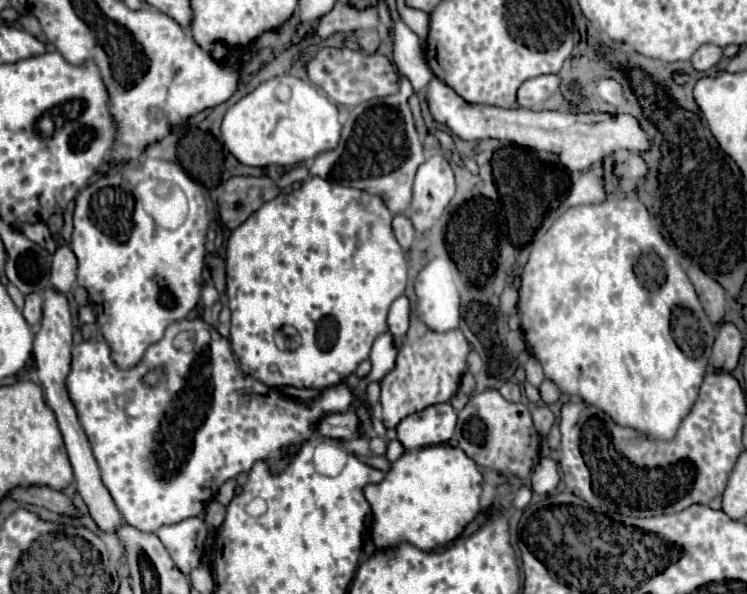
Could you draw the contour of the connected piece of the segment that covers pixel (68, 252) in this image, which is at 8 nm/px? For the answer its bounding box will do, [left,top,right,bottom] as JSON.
[51,244,77,294]

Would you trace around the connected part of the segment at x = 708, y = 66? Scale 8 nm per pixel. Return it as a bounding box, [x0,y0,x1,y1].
[691,44,723,72]

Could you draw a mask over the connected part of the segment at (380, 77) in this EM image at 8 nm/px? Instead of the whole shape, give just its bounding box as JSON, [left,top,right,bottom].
[307,48,399,106]

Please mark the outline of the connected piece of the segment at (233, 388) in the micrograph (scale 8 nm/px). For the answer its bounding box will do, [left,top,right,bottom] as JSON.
[67,318,355,532]

